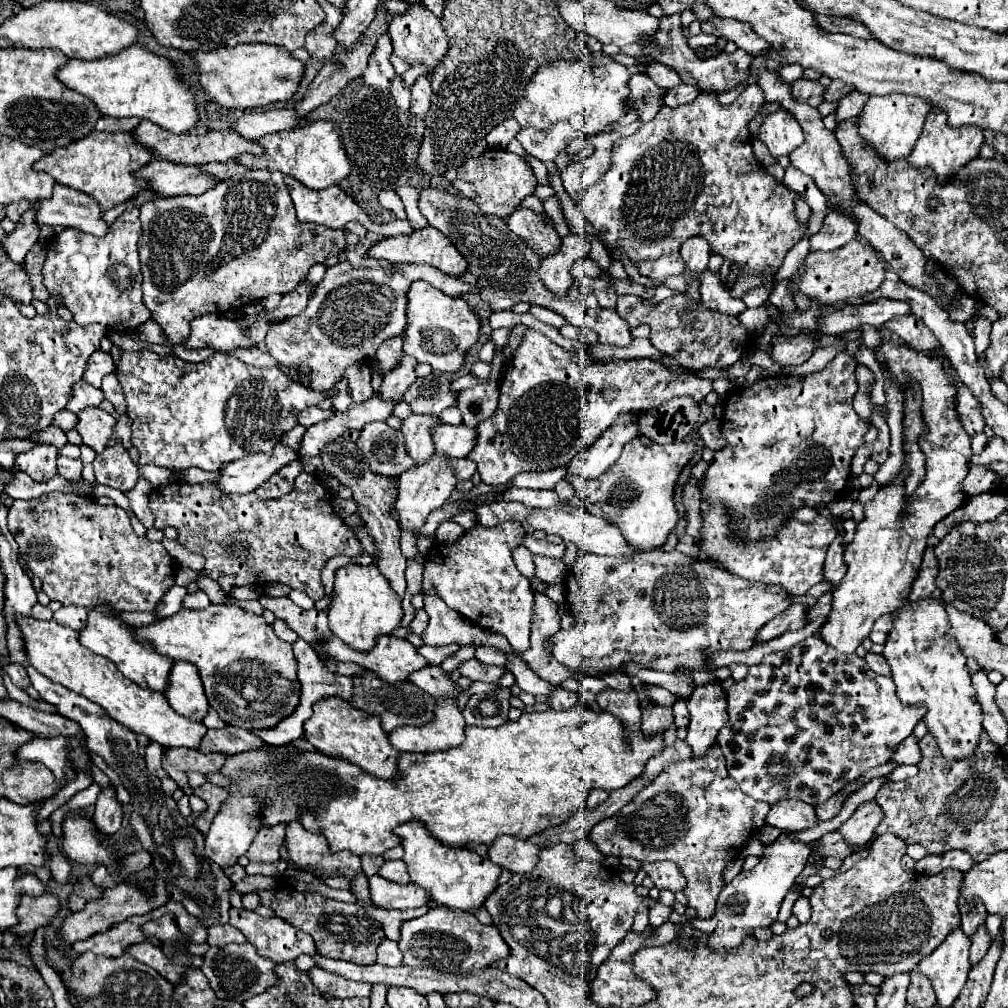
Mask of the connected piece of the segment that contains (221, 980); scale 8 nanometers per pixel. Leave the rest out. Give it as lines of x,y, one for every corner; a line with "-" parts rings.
250,942
244,944
226,944
222,948
210,946
208,952
202,956
202,972
210,980
210,988
216,992
222,1000
234,1000
244,1002
256,994
262,994
266,986
274,984
274,962
258,956
256,948

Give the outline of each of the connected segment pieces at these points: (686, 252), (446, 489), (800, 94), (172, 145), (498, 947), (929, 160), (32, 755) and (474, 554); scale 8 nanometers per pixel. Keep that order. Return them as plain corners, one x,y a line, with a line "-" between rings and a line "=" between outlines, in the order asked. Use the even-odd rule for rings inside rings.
694,236
694,238
688,238
682,248
680,248
680,254
686,262
686,280
690,282
690,288
686,292
686,296
692,296
692,298
700,298
700,292
698,292
698,280
694,278
696,274
700,274
702,270
706,270
706,264
708,264
708,258
710,258
710,244
700,238
700,236
=
432,454
430,460
426,460
424,464
418,464
418,466
412,466
410,470
406,470
398,478
398,484
400,484
400,494
398,494
398,500
396,500
398,524
400,524
402,530
416,532
424,524
426,516
432,510
438,510
448,502
448,498
452,496
458,480
454,476
454,468
452,468
450,458
440,456
440,454
=
796,80
792,84
792,90
794,90
794,98
804,98
804,102
808,102
810,106
818,106
824,102
824,92
826,88
820,84
820,82
810,82
810,80
-
820,98
820,100
818,100
=
142,120
140,126
132,134
140,144
150,148
158,160
170,160
170,162
178,162
178,164
200,166
200,164
210,164
210,162
226,162
230,158
238,158
244,152
250,152
256,156
260,156
264,152
264,148
256,140
248,140
248,138
240,136
236,130
210,130
204,136
198,136
192,132
174,134
174,132
168,132
160,126
152,124
150,120
=
440,906
430,908
430,912
420,918
404,922
398,946
404,954
404,964
416,968
434,968
442,972
468,972
476,968
488,968
498,960
510,956
510,948
502,940
496,926
484,926
472,914
462,914
-
476,934
482,934
482,940
476,940
=
932,108
926,124
924,124
924,132
920,134
912,154
908,156
908,162
916,168
932,168
938,178
942,182
950,180
952,174
956,174
966,162
974,160
980,154
980,148
984,144
984,130
978,126
962,126
962,128
952,128
946,122
946,112
=
34,736
32,742
28,742
20,748
18,758
42,762
44,766
48,766
54,772
54,776
58,776
58,780
62,780
64,778
64,768
72,766
70,760
68,760
66,744
68,744
68,738
64,738
64,736
50,738
50,740
=
502,522
492,528
478,526
466,532
454,544
436,544
428,552
428,560
424,564
424,592
430,588
438,590
438,596
464,618
472,620
474,624
502,634
516,652
524,652
530,648
530,628
534,620
534,592
526,576
522,576
512,560
512,550
522,544
524,530
518,522

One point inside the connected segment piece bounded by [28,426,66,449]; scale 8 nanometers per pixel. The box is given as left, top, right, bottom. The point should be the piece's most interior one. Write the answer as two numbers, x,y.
53,435

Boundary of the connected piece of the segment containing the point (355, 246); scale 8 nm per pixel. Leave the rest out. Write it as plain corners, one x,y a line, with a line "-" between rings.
346,234
346,260
354,266
354,268
360,268
360,266
368,266
368,268
382,268
386,262
384,260
374,260
368,256
368,248
372,246
372,242
368,238
358,238
356,234

